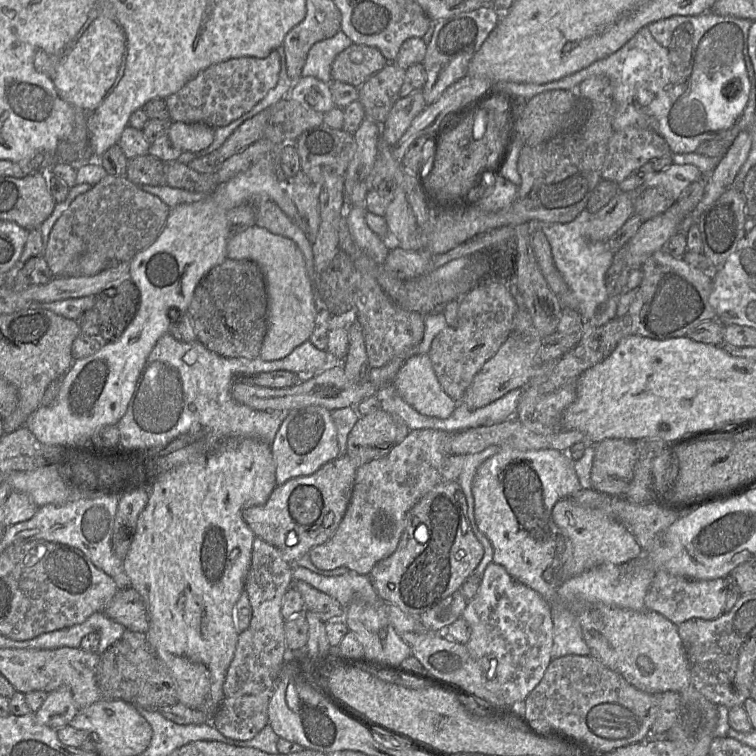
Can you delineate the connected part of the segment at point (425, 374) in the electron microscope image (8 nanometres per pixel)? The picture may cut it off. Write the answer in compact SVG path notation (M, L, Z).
M428 354L406 359L391 385L404 401L425 416L445 419L457 406L441 387Z

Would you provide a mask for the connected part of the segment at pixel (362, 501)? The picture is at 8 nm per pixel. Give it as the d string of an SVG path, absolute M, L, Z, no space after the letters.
M434 429L411 430L386 455L357 467L347 510L332 537L309 551L312 563L322 570L346 567L369 575L375 564L390 556L404 531L407 512L442 481L441 467L451 434Z

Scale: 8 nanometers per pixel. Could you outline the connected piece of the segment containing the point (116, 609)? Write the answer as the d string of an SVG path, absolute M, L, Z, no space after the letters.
M133 588L117 591L103 612L126 630L145 634L149 628L148 614L140 594Z

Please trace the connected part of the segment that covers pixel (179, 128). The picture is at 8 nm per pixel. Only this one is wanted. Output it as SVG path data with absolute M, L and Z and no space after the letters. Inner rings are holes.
M173 121L167 137L182 151L198 152L213 142L214 128L203 123Z

